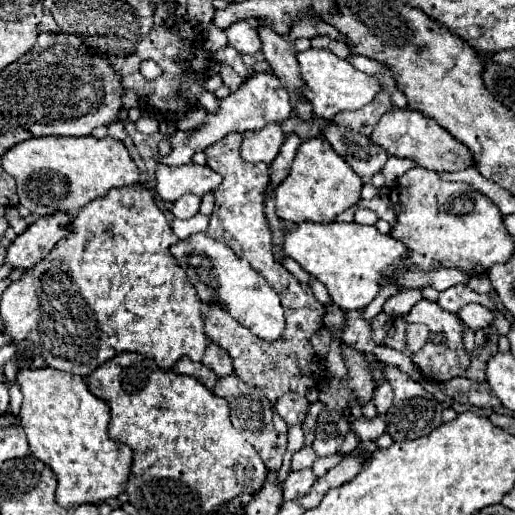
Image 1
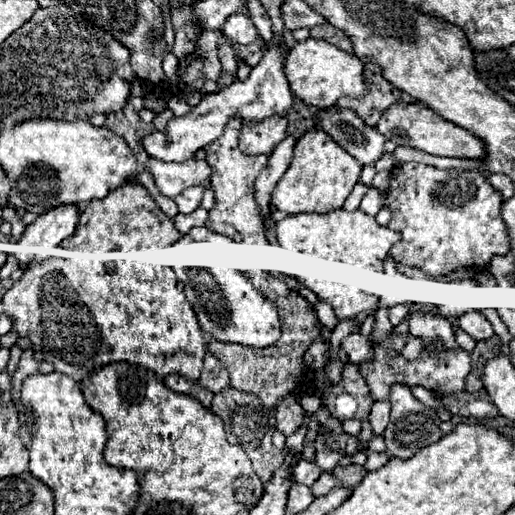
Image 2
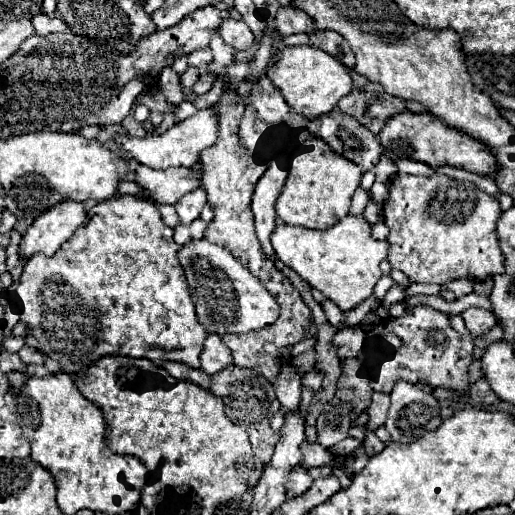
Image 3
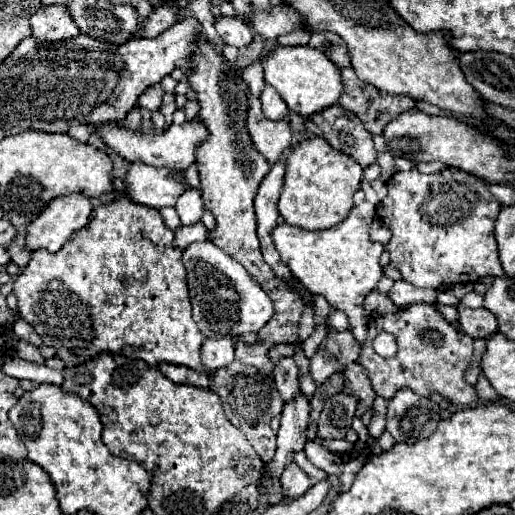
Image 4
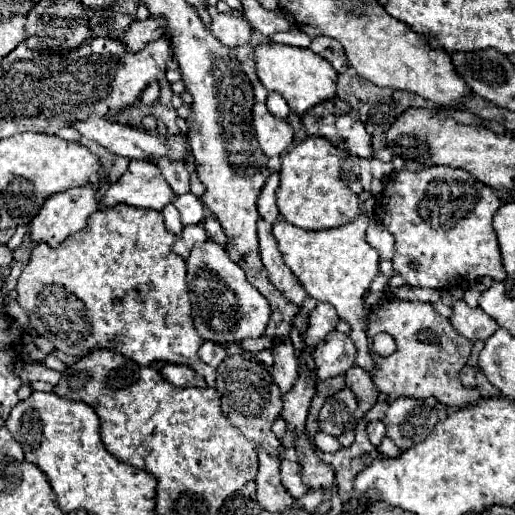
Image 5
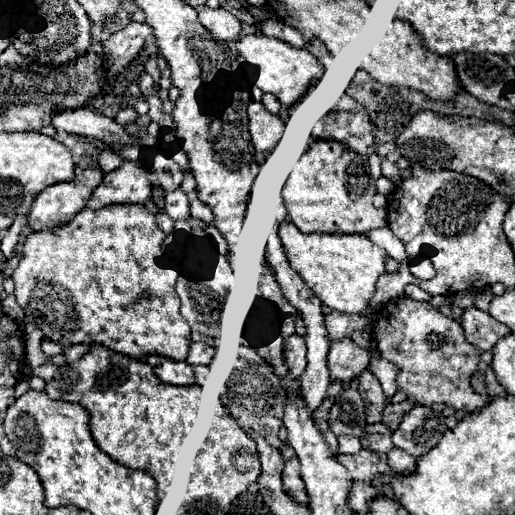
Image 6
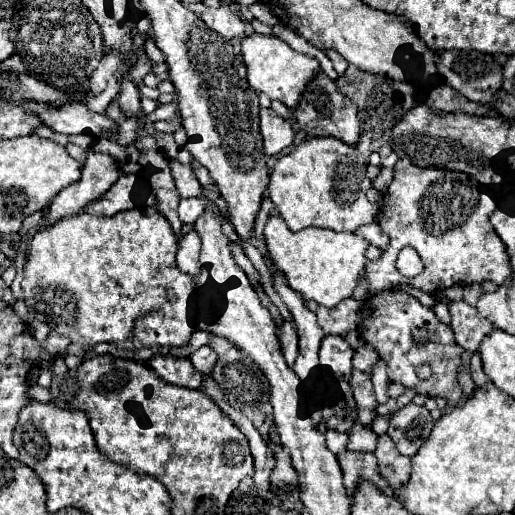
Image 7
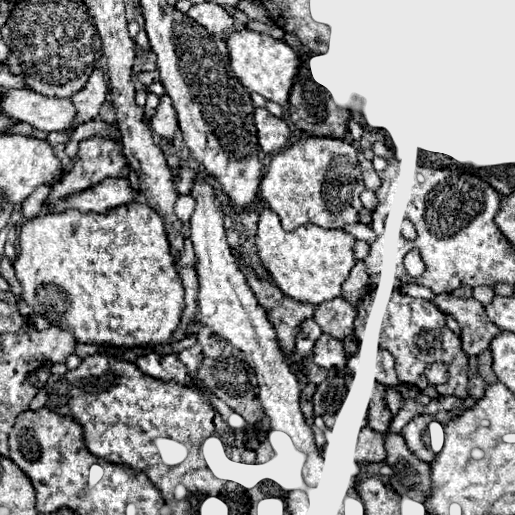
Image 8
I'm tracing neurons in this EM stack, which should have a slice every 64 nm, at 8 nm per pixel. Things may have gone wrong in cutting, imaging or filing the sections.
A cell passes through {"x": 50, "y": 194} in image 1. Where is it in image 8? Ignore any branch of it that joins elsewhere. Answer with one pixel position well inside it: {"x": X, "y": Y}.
{"x": 4, "y": 170}

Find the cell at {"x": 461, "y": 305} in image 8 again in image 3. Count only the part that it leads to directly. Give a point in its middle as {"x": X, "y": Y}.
{"x": 479, "y": 321}

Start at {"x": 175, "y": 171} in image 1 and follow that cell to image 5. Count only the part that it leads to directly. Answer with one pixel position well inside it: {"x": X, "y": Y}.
{"x": 143, "y": 187}

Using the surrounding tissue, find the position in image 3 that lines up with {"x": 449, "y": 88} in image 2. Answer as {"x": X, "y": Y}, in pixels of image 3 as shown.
{"x": 448, "y": 95}

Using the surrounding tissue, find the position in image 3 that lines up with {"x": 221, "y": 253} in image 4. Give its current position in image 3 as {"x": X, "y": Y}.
{"x": 221, "y": 253}

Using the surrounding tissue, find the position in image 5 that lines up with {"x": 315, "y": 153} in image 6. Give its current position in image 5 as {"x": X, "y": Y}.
{"x": 306, "y": 149}

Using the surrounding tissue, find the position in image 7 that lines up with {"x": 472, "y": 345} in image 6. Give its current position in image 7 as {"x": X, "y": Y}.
{"x": 460, "y": 340}

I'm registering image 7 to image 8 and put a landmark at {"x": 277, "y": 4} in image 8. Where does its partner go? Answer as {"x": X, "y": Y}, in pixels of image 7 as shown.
{"x": 281, "y": 5}

